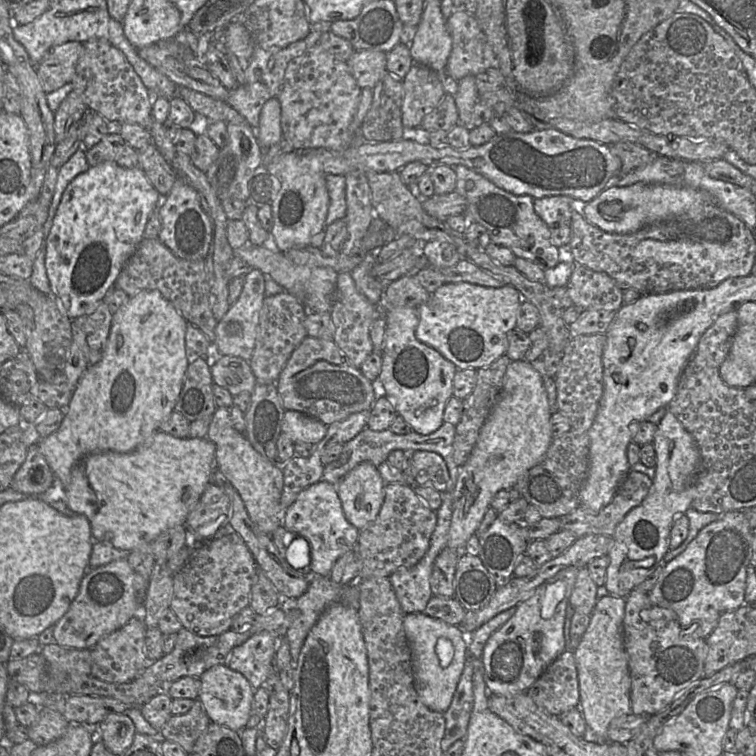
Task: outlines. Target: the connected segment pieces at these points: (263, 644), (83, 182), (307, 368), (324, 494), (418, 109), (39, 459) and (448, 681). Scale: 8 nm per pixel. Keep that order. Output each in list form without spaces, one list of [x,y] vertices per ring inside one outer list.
[[[263,631],[234,647],[227,666],[241,673],[256,690],[265,685],[276,655],[280,638]]]
[[[115,161],[90,166],[68,184],[46,237],[45,267],[50,287],[71,320],[94,313],[103,303],[109,288],[144,239],[147,222],[163,198],[140,167],[123,168]]]
[[[307,335],[292,352],[276,382],[285,410],[297,410],[314,417],[326,425],[346,419],[353,413],[370,410],[376,400],[372,382],[360,369],[352,366],[334,340]]]
[[[321,480],[301,491],[293,504],[284,512],[282,525],[297,537],[304,538],[310,546],[310,568],[320,576],[329,576],[335,562],[348,551],[354,550],[360,530],[353,526],[345,517],[337,486]]]
[[[415,63],[403,78],[402,84],[403,127],[420,127],[423,118],[440,104],[446,93],[434,70]]]
[[[37,443],[28,448],[26,460],[20,466],[10,488],[27,496],[45,493],[54,483],[54,474]]]
[[[425,613],[405,614],[403,627],[410,645],[416,692],[429,709],[444,713],[450,706],[468,656],[467,634],[459,626]]]

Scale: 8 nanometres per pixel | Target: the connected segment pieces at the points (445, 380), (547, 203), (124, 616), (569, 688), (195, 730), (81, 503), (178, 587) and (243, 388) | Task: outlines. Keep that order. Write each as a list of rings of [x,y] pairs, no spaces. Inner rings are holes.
[[[386,306],[382,366],[378,379],[385,388],[386,397],[394,402],[397,413],[413,431],[428,435],[444,423],[444,409],[453,396],[453,378],[458,369],[436,349],[417,339],[418,307]]]
[[[547,196],[539,199],[534,199],[534,210],[541,220],[548,226],[551,232],[552,243],[560,248],[566,246],[571,238],[571,217],[575,209],[580,209],[580,206],[575,200],[567,196]]]
[[[119,559],[116,561],[113,561],[109,564],[99,566],[96,568],[89,568],[87,572],[85,573],[83,579],[81,580],[80,586],[79,586],[79,591],[74,598],[74,600],[71,602],[69,609],[67,612],[57,621],[55,624],[55,629],[54,629],[54,639],[55,643],[64,646],[64,647],[71,647],[71,648],[76,648],[76,649],[91,649],[95,644],[104,636],[112,633],[113,631],[119,629],[120,627],[124,626],[131,618],[133,617],[141,617],[143,620],[144,616],[144,602],[143,604],[140,602],[135,590],[134,590],[134,572],[131,569],[130,565],[128,564],[126,559]]]
[[[564,651],[525,693],[537,706],[558,717],[579,707],[579,683],[574,652]]]
[[[196,699],[187,713],[172,715],[158,730],[158,736],[179,744],[187,754],[192,754],[197,739],[210,722],[201,701]]]
[[[160,430],[155,432],[142,446],[130,453],[104,451],[84,457],[72,469],[71,481],[65,487],[65,502],[75,514],[84,515],[90,523],[94,541],[101,541],[119,550],[133,551],[145,544],[152,543],[162,532],[178,525],[185,525],[192,508],[198,502],[216,468],[216,445],[207,438],[175,438]]]
[[[221,529],[217,537],[193,550],[187,563],[173,575],[170,609],[183,628],[198,636],[208,637],[226,632],[231,628],[235,615],[250,605],[258,567],[239,534],[227,530]]]
[[[224,355],[211,367],[213,382],[227,389],[233,396],[242,392],[252,393],[257,379],[248,361]]]

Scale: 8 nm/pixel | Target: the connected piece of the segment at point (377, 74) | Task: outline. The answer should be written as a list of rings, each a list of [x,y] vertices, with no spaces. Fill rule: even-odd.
[[[355,50],[345,61],[358,86],[374,88],[386,70],[387,54],[377,50]]]

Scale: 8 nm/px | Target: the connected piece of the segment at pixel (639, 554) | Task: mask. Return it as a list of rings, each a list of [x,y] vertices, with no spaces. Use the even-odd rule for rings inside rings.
[[[668,410],[657,424],[653,447],[656,454],[655,476],[647,496],[631,509],[616,526],[613,545],[608,553],[605,588],[609,596],[626,598],[659,565],[670,550],[670,531],[675,518],[691,508],[694,478],[698,473],[700,453],[696,442]]]

